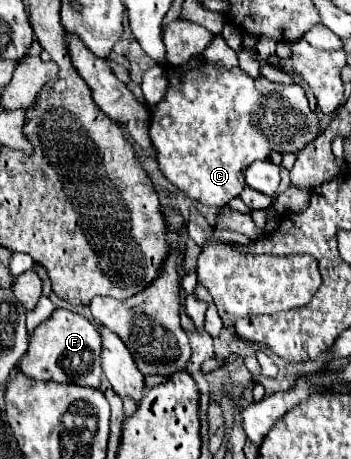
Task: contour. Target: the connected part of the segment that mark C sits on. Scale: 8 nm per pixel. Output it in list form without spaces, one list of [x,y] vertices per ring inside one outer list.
[[[189,59],[179,67],[169,67],[167,75],[169,89],[165,99],[153,109],[149,137],[157,151],[161,173],[199,203],[213,207],[227,205],[245,187],[245,169],[253,161],[267,159],[271,149],[279,153],[299,153],[317,137],[317,115],[309,109],[305,91],[299,85],[271,83],[263,77],[251,79],[239,67],[223,69],[197,59]]]

